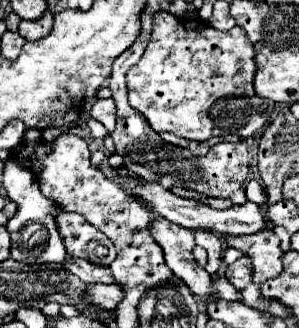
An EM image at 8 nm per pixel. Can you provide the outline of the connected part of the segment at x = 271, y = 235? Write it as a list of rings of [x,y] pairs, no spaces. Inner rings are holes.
[[[263,230],[251,236],[223,236],[225,246],[237,248],[243,252],[243,256],[249,256],[251,270],[253,270],[253,282],[263,284],[269,278],[279,276],[283,270],[283,252],[279,246],[279,238],[273,230]]]

